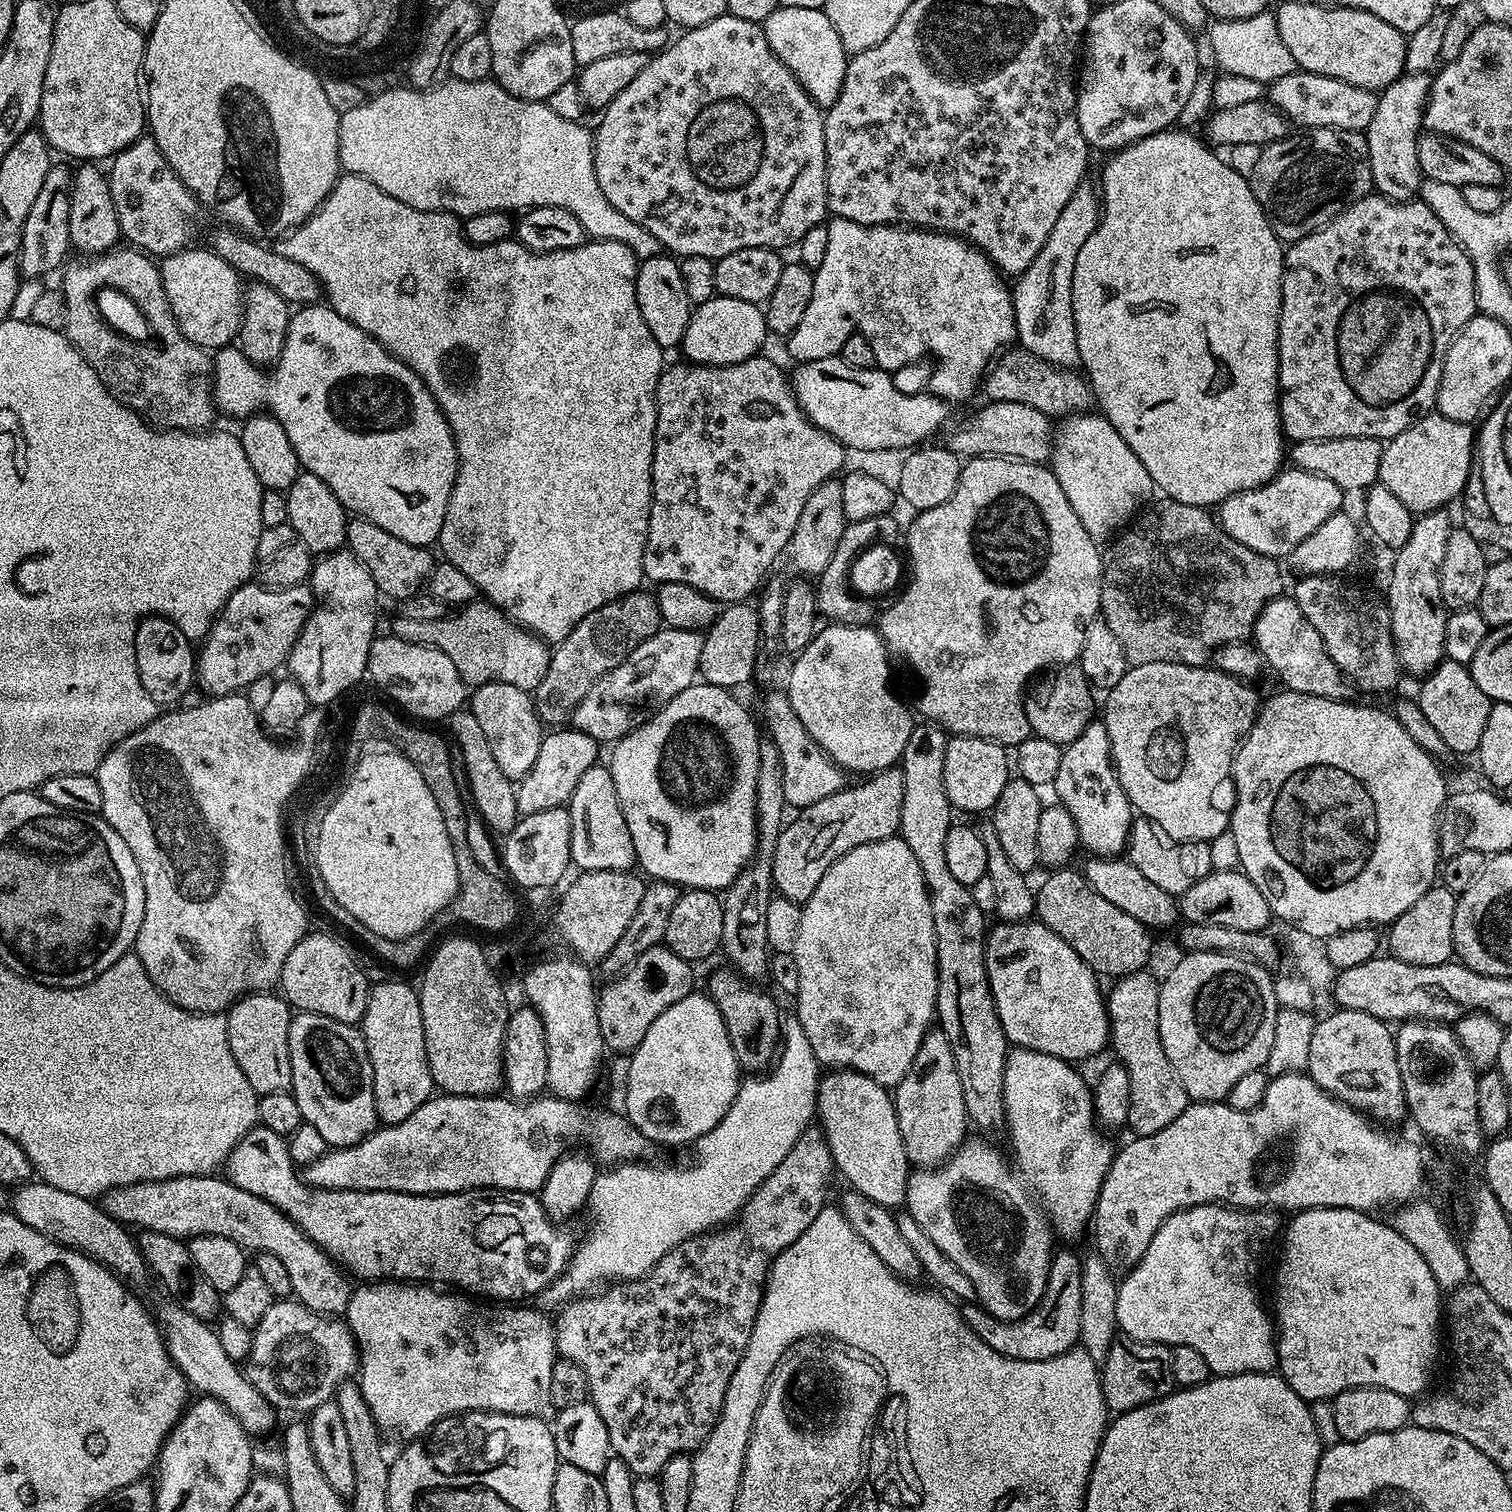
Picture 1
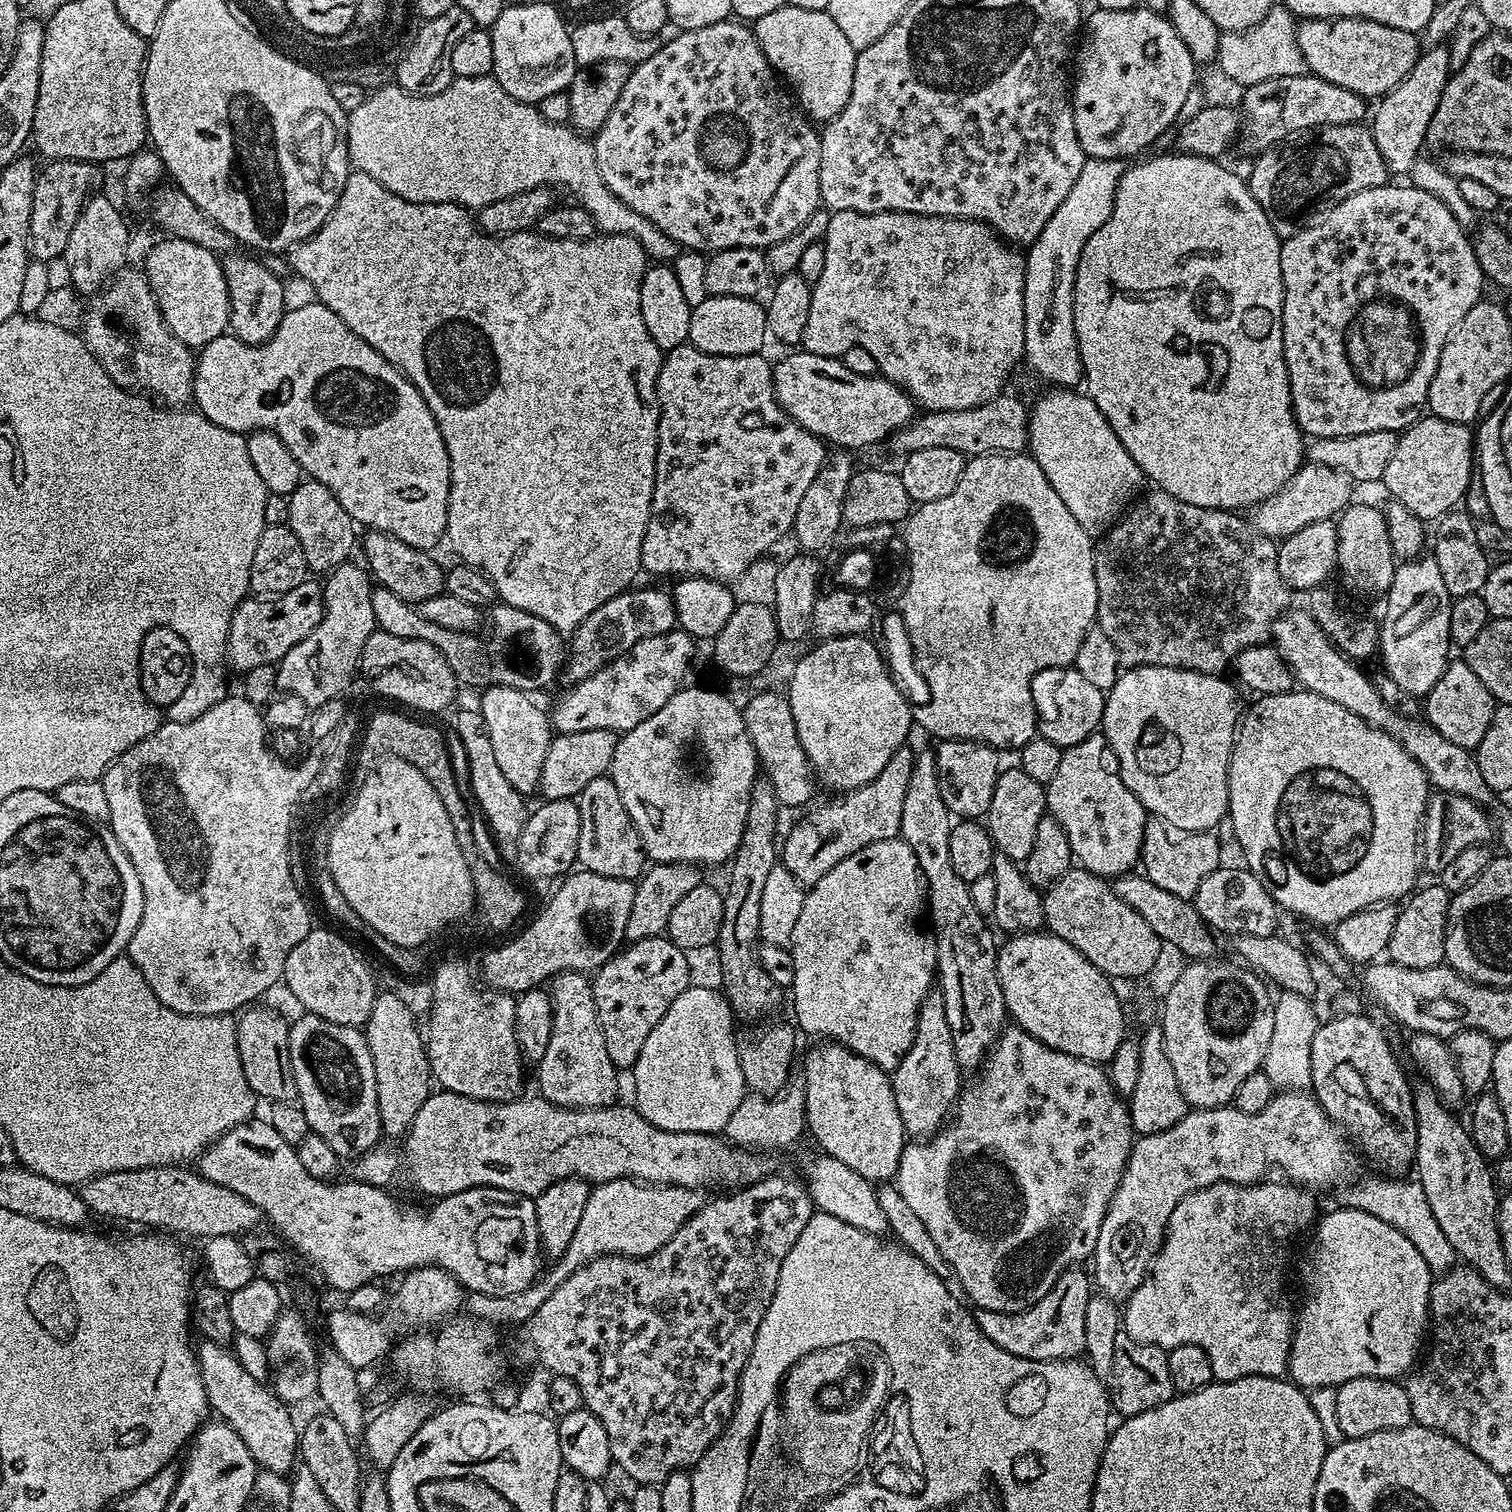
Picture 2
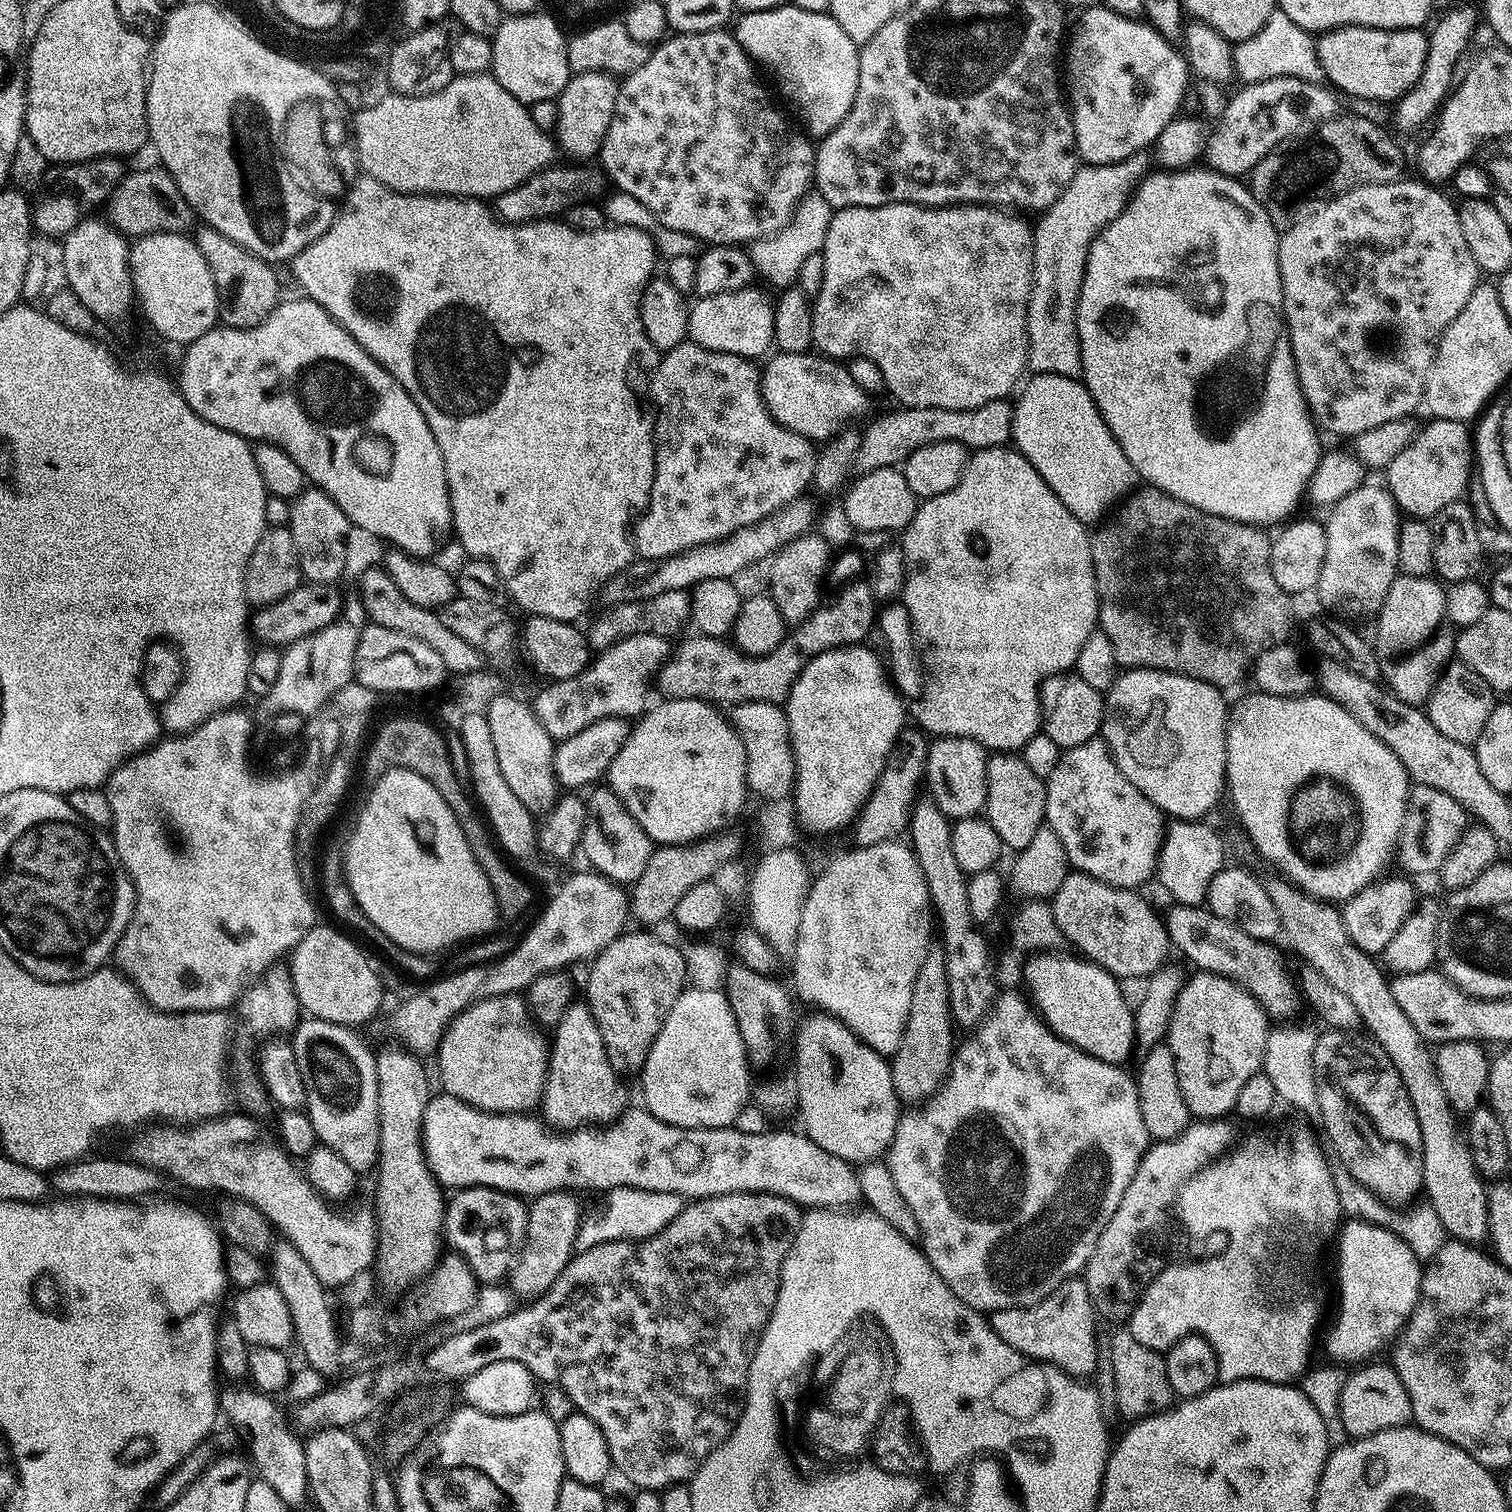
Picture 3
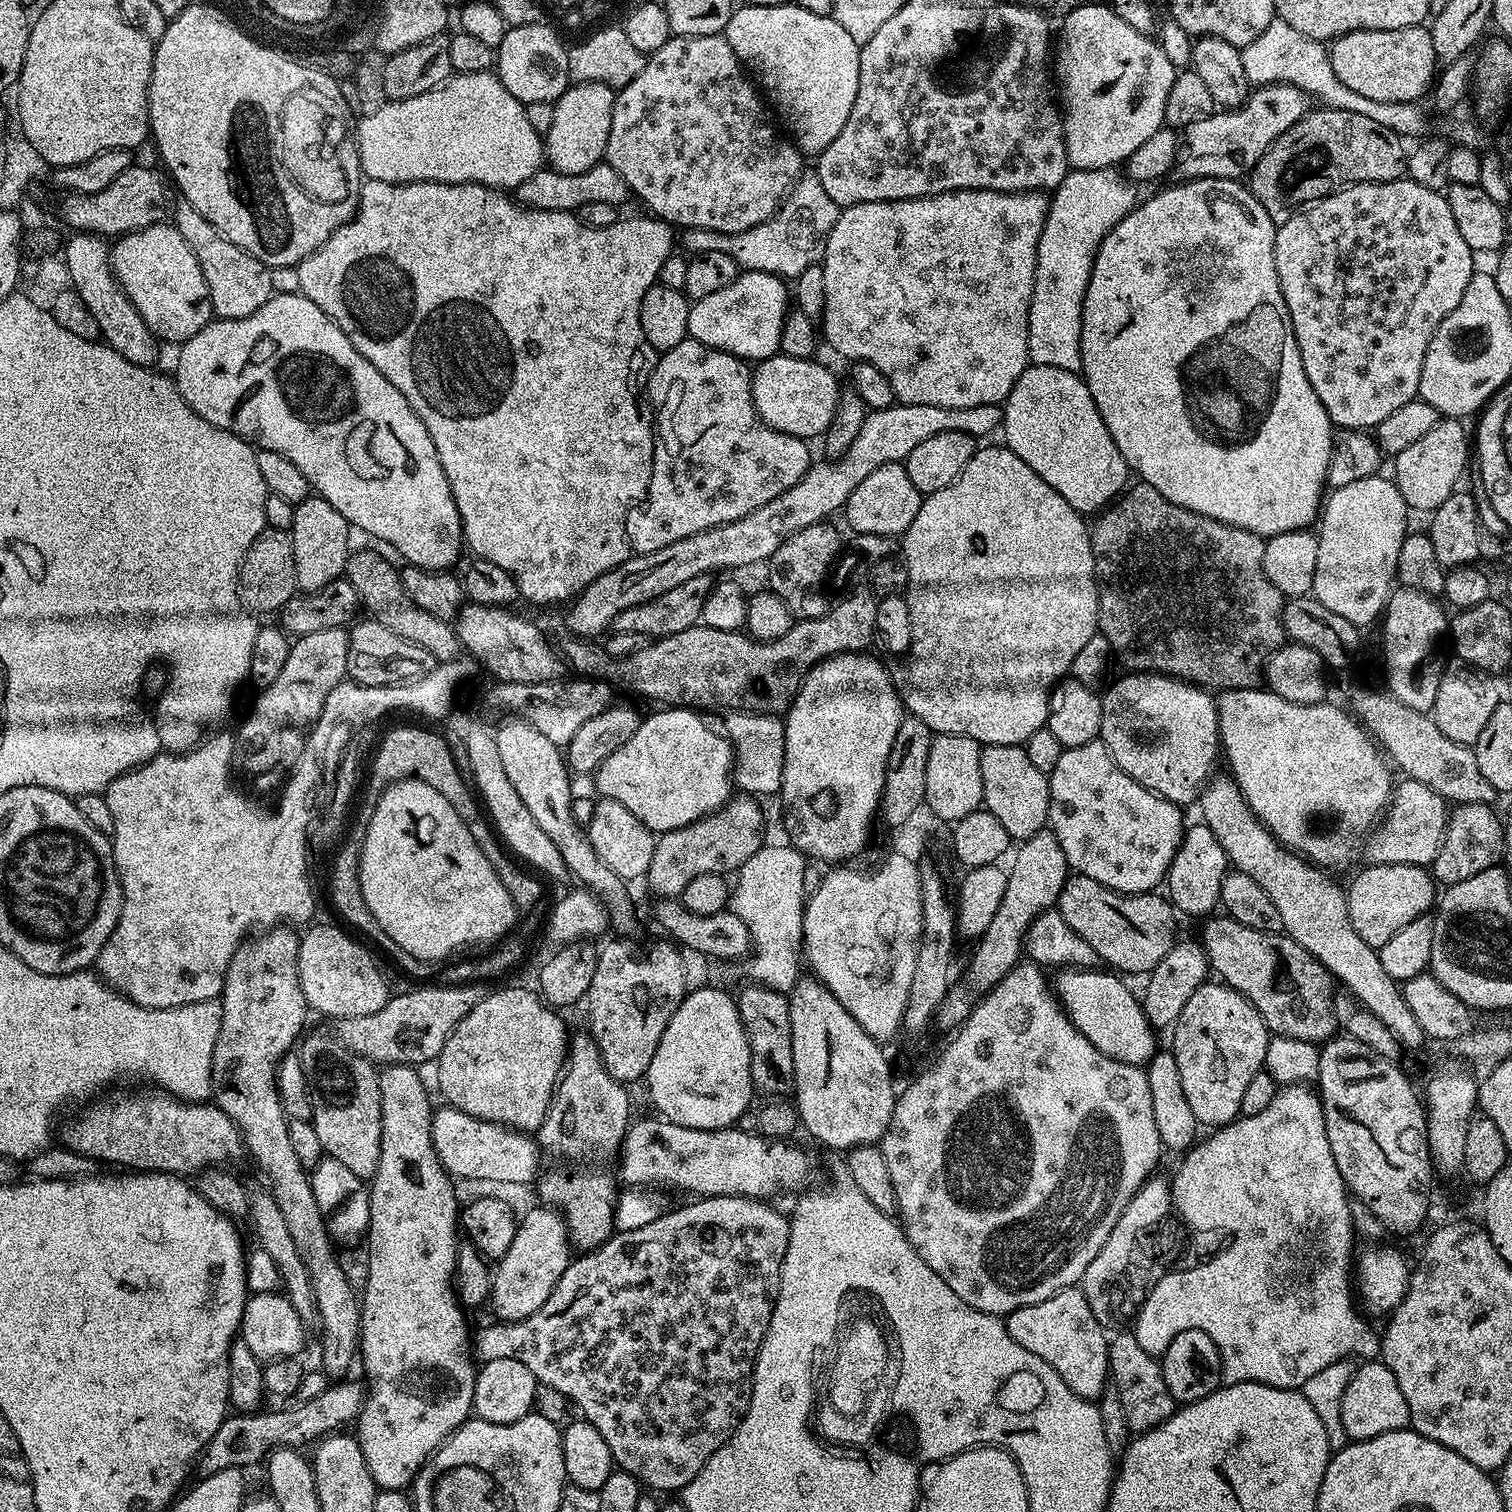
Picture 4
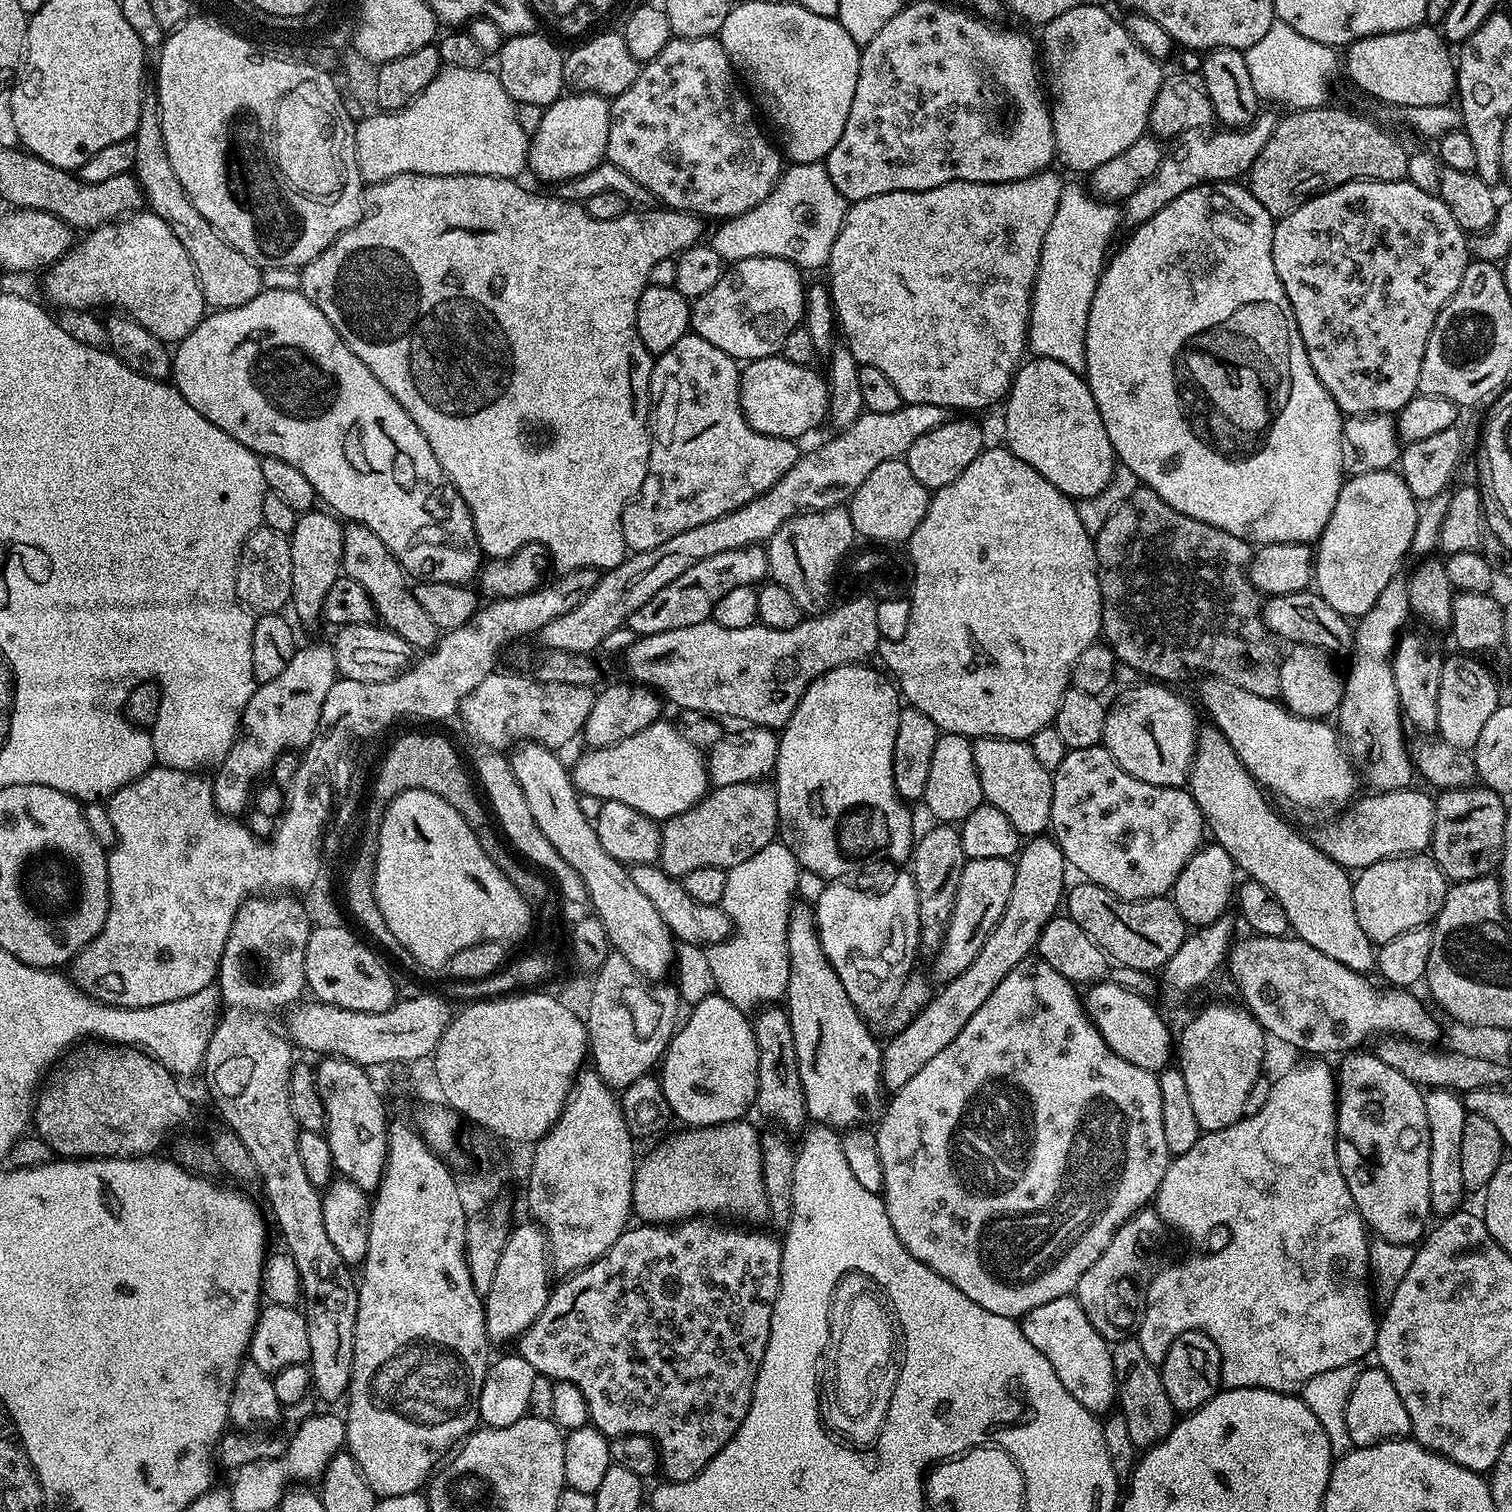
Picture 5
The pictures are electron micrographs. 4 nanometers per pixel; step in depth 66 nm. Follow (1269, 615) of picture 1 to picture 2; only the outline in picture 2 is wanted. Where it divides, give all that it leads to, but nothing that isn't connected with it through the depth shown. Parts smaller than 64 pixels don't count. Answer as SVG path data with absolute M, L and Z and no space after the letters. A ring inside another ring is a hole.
M1289 607L1274 622L1271 643L1280 657L1288 663L1295 683L1305 692L1313 692L1322 698L1330 698L1330 702L1338 702L1342 710L1350 710L1350 714L1358 714L1367 724L1380 728L1390 734L1422 766L1433 789L1442 792L1453 792L1465 796L1481 806L1488 806L1494 800L1490 786L1486 786L1482 778L1482 770L1478 770L1475 755L1462 746L1454 746L1438 734L1423 719L1406 717L1395 708L1391 708L1382 700L1382 694L1373 684L1373 677L1363 672L1357 661L1347 657L1333 644L1332 639L1318 626L1307 607Z

